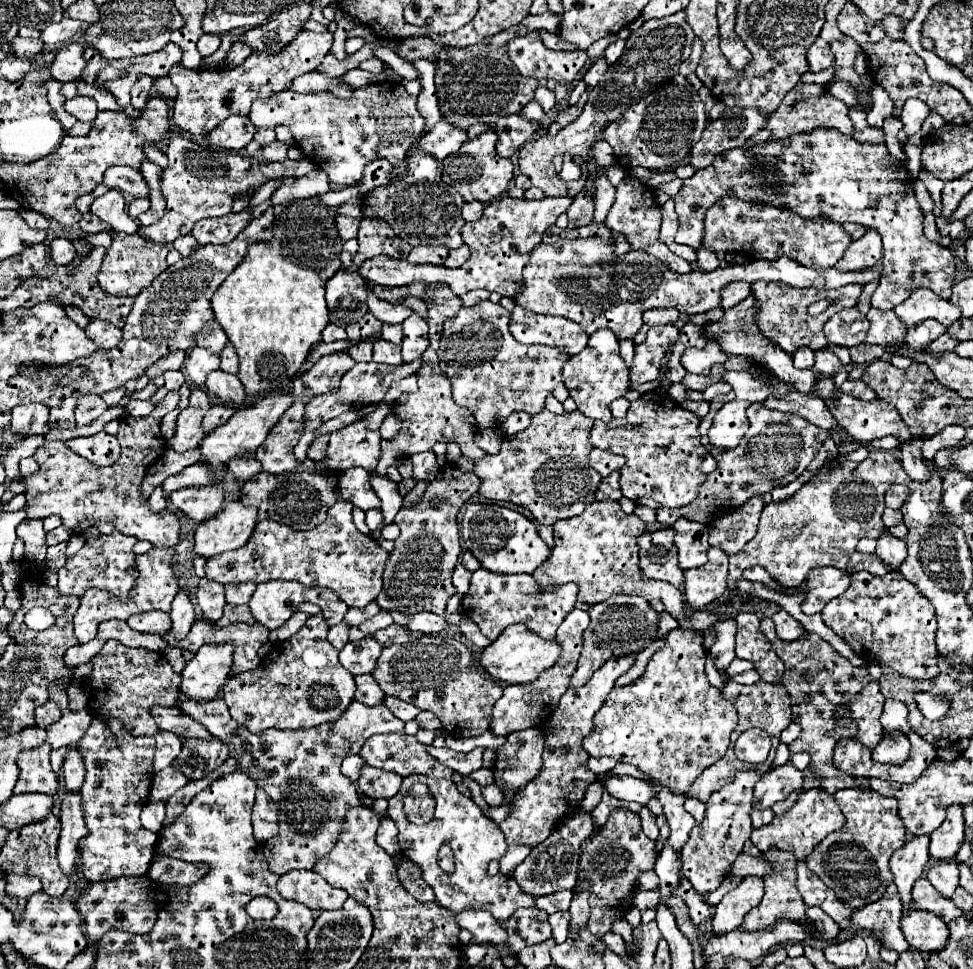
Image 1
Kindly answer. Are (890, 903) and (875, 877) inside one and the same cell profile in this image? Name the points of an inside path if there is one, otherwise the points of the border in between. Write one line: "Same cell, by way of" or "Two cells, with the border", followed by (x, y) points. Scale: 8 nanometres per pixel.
Two cells, with the border (856, 909), (871, 905), (871, 902), (879, 901), (879, 898), (883, 897), (887, 886), (894, 881)

